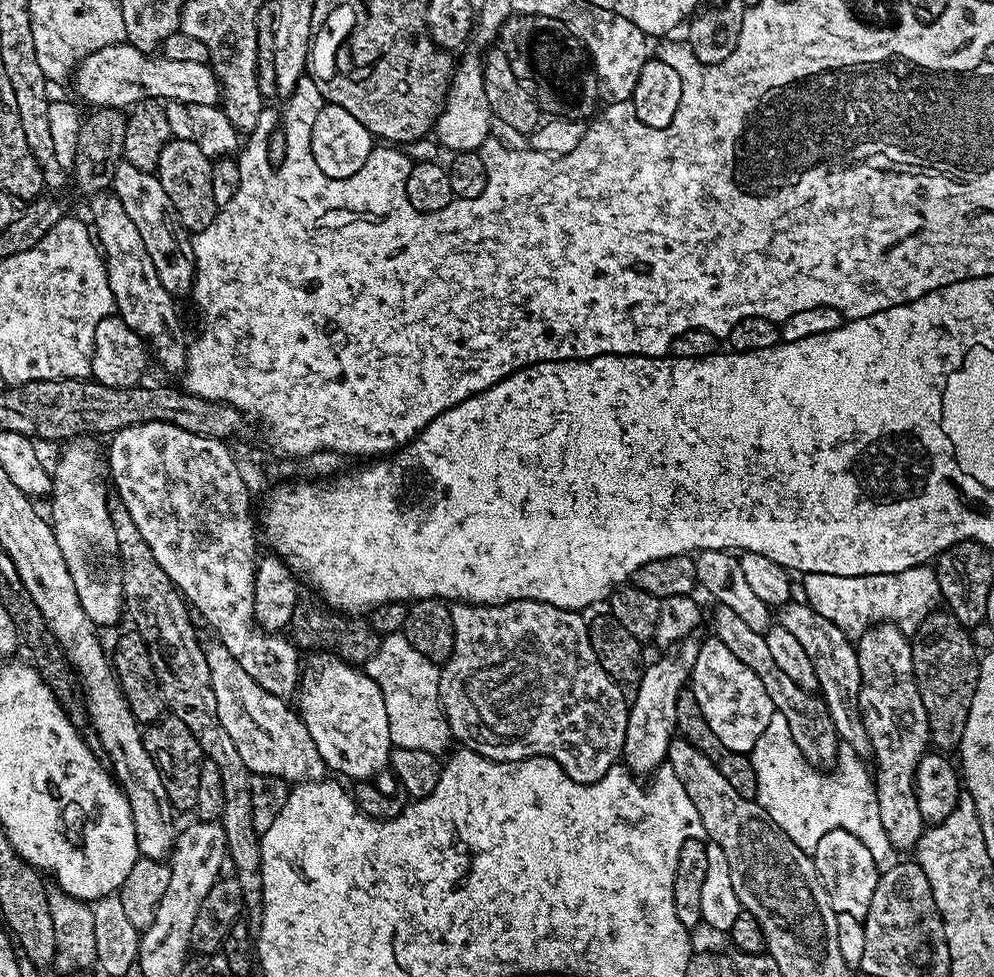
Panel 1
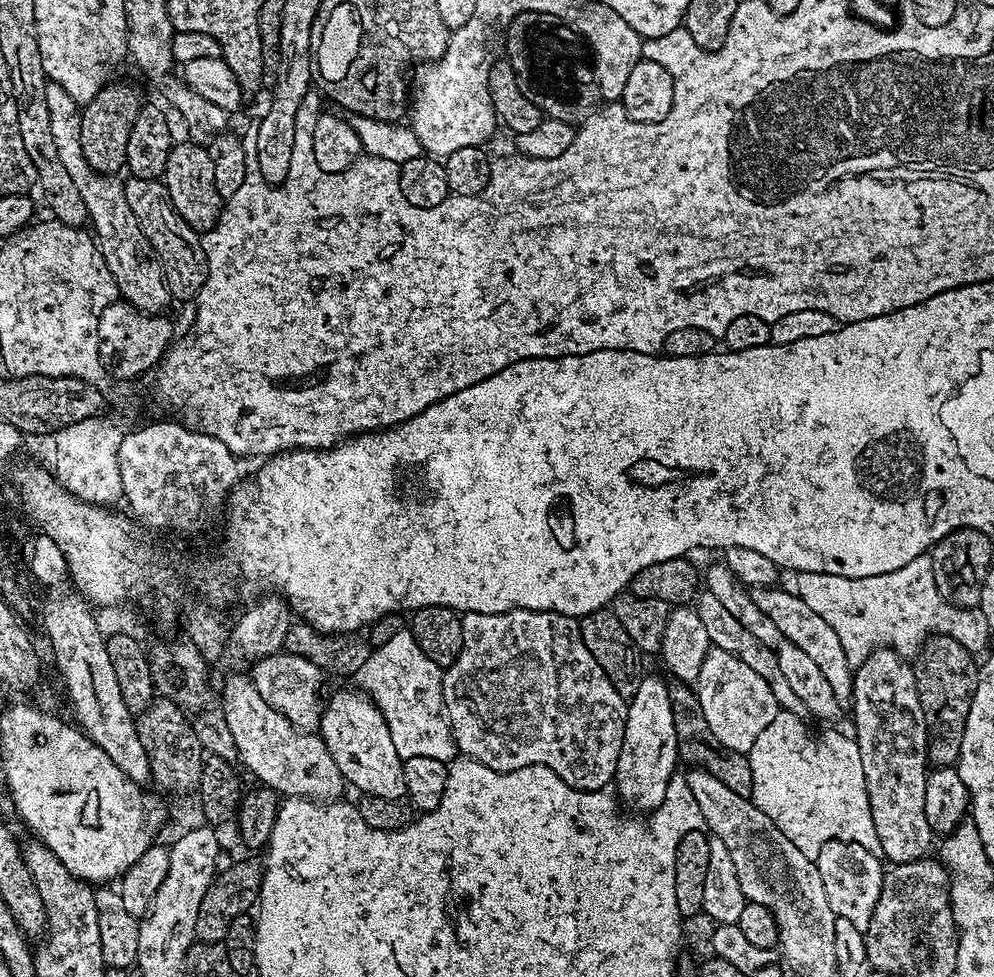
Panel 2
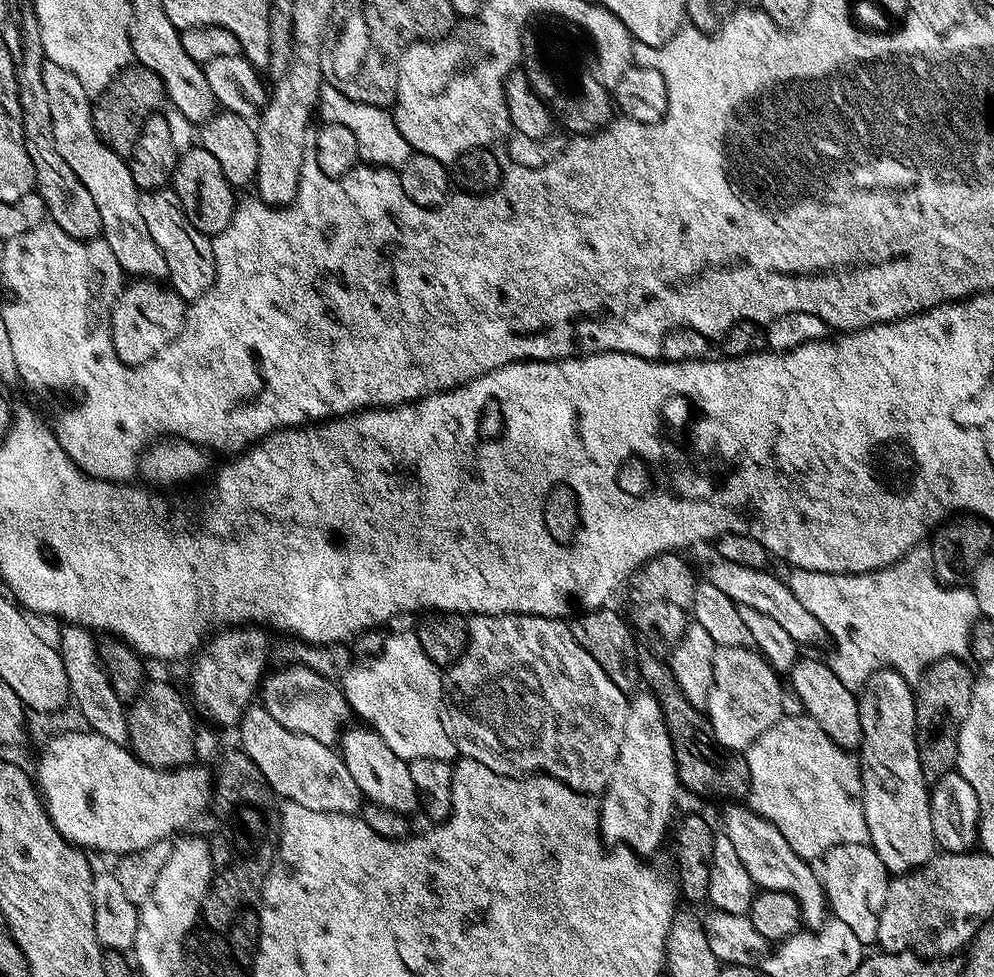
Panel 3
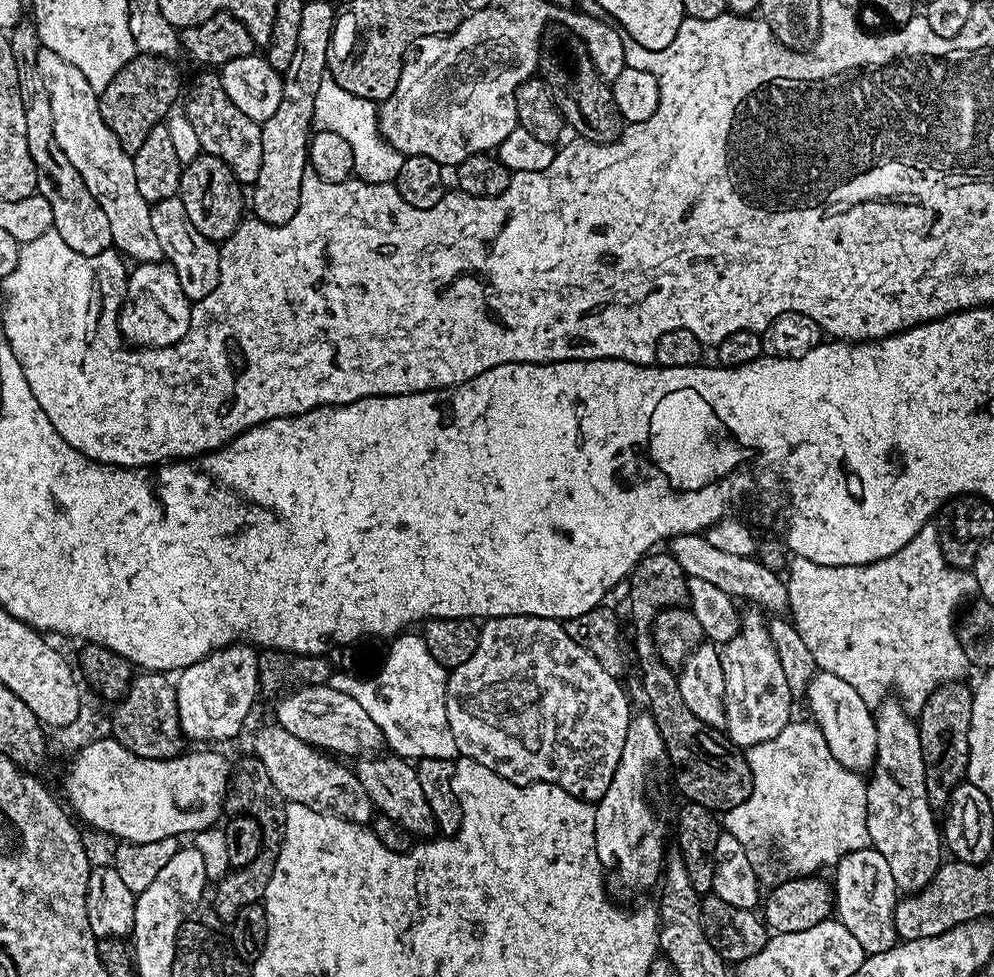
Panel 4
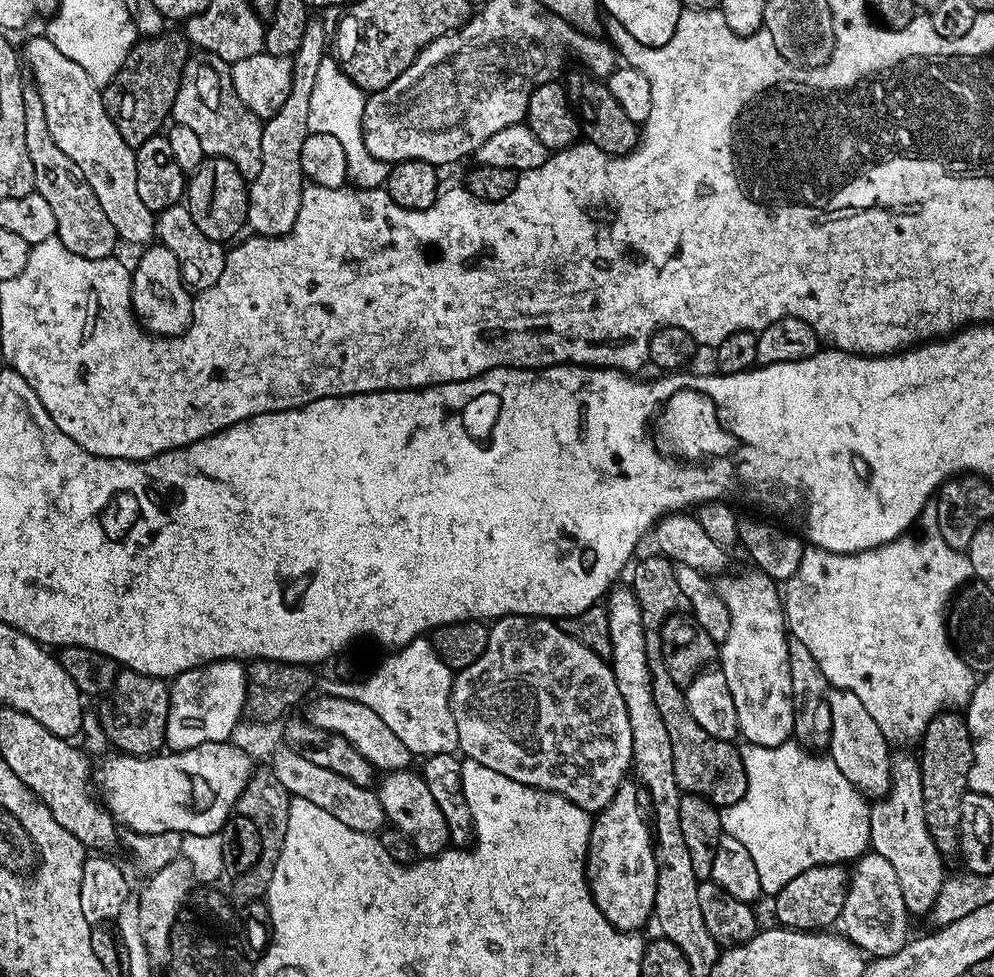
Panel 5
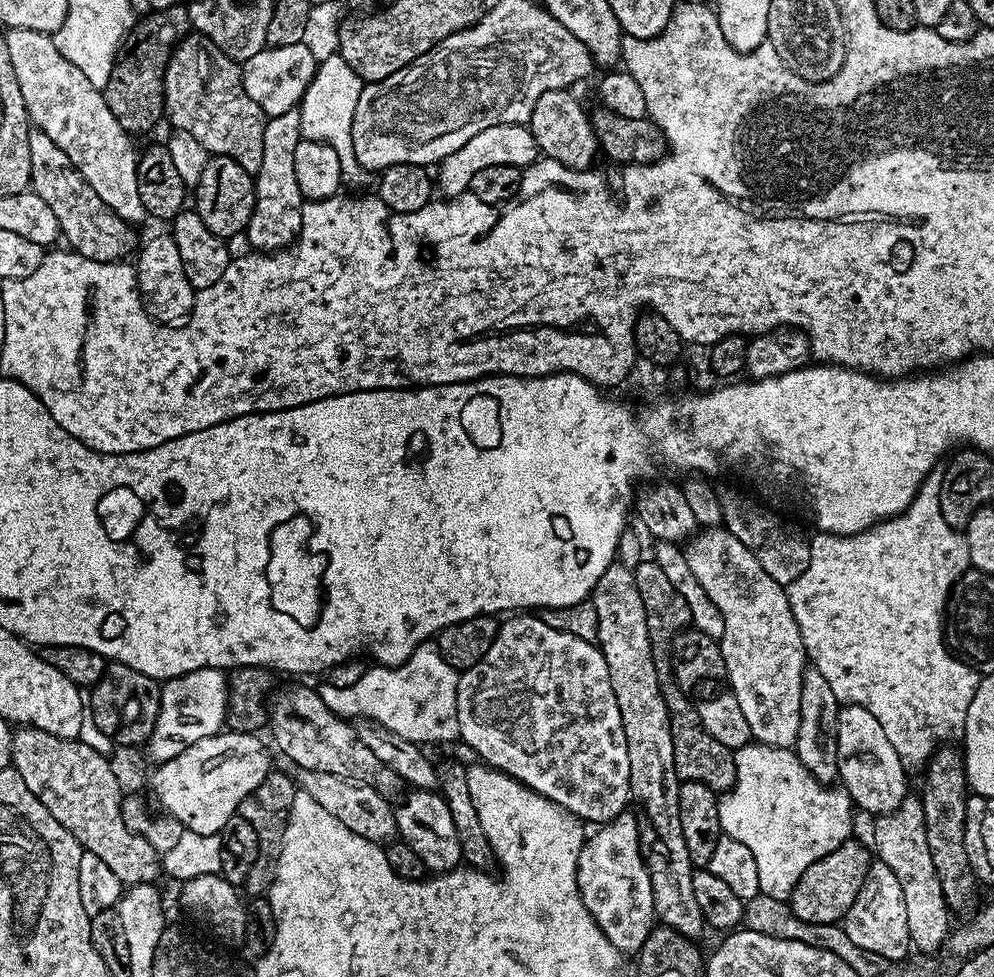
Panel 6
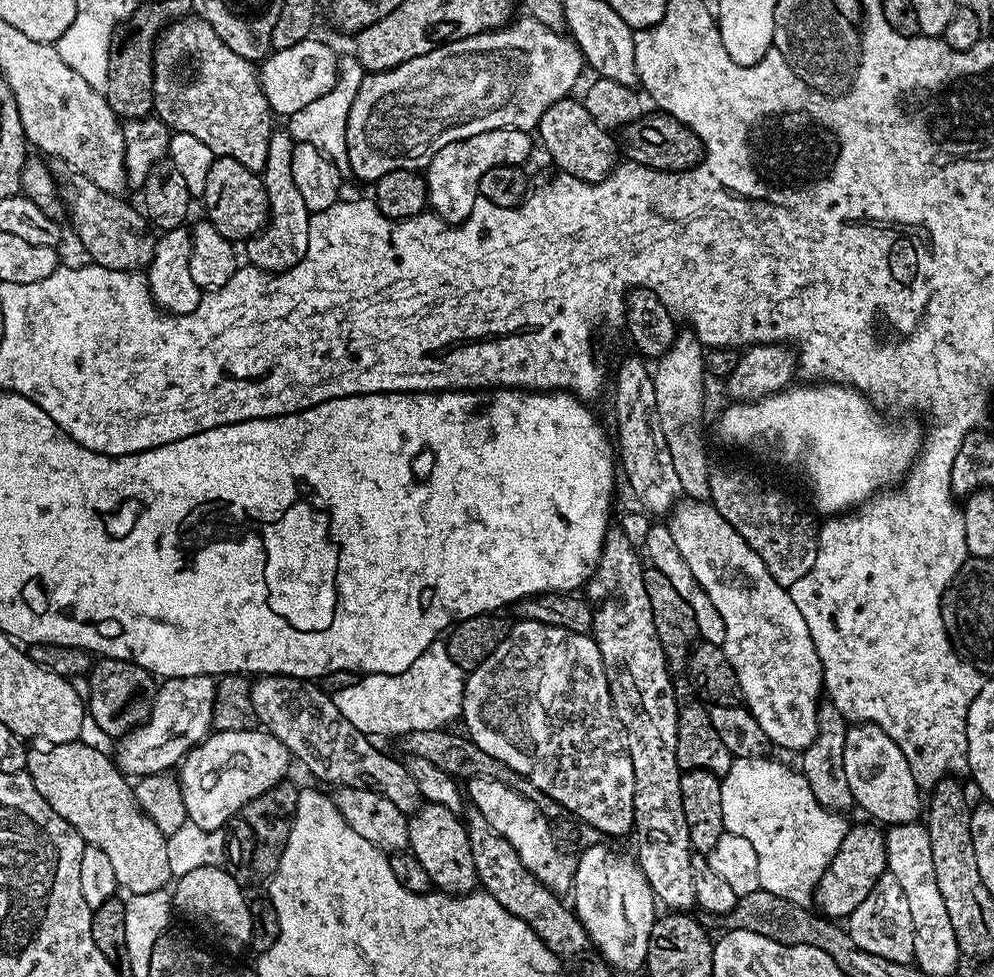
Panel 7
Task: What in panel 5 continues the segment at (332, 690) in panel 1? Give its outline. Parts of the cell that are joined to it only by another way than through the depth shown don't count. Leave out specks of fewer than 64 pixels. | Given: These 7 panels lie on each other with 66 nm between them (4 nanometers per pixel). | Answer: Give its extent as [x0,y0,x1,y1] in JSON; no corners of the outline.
[378,770,450,858]

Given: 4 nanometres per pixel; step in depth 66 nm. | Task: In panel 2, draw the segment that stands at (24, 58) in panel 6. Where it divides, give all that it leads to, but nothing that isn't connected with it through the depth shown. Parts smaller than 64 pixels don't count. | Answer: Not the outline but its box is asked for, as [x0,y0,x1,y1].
[46,82,170,313]

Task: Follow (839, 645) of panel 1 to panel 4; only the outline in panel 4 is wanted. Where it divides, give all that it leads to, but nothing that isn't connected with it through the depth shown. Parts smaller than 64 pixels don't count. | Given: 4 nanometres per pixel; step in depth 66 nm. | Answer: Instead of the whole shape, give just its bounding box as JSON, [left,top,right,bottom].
[670,534,788,613]

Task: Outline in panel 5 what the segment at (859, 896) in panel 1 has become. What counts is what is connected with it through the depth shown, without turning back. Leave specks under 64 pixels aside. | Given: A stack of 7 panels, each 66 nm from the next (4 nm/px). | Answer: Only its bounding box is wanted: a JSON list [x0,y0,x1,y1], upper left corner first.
[839,851,910,958]

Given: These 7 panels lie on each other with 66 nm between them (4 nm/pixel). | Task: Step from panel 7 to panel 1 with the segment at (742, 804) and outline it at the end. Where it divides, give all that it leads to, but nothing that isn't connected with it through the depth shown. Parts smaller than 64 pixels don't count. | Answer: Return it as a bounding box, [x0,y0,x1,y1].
[750,711,901,872]

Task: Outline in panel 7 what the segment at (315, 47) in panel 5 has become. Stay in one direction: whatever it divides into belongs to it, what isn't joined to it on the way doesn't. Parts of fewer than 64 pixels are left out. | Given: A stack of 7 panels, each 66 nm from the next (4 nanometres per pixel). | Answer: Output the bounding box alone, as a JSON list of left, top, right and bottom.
[242,131,310,274]

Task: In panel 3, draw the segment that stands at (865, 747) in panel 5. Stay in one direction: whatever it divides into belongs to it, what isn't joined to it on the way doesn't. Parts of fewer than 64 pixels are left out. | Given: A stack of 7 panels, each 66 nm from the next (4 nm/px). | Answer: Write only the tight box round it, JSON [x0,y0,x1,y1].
[790,659,862,750]

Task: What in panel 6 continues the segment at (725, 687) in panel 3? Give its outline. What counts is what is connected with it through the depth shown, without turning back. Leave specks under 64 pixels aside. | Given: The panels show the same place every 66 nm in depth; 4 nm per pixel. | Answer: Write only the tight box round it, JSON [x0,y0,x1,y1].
[686,526,806,748]

